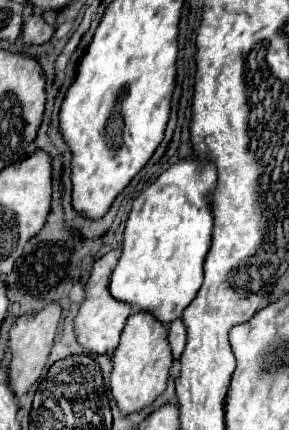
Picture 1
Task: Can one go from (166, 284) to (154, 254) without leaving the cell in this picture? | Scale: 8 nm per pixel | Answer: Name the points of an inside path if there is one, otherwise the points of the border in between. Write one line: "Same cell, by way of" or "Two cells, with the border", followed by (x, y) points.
Same cell, by way of (160, 269)

